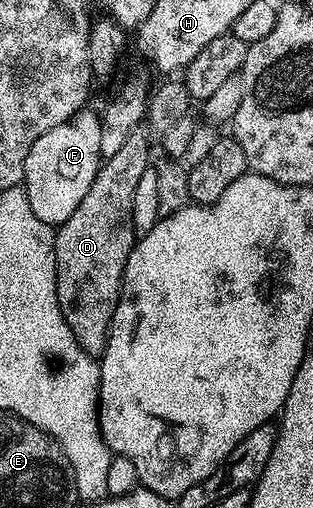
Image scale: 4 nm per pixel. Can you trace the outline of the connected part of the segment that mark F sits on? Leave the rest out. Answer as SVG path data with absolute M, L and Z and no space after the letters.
M90 109L77 112L69 121L49 129L49 133L41 133L41 137L33 141L29 157L25 157L21 184L24 193L28 195L33 217L41 217L41 221L53 229L69 221L73 209L77 209L85 193L89 193L93 177L97 177L101 162L100 151L101 121L99 115Z

